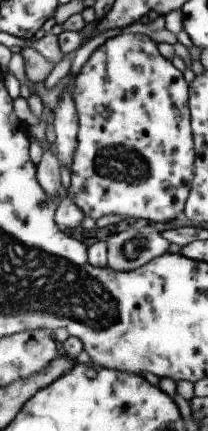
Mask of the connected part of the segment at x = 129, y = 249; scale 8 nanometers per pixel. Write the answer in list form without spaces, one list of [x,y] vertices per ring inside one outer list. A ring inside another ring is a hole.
[[[152,224],[110,234],[106,241],[106,267],[113,271],[133,271],[168,252],[169,243]]]

